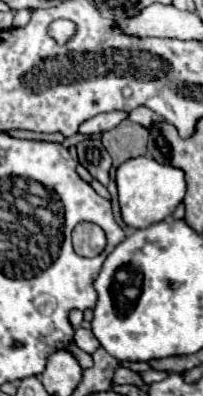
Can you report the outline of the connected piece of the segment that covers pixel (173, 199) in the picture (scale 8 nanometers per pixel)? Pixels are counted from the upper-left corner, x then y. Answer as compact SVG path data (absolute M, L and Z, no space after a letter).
M150 156L130 158L128 162L120 164L116 172L116 184L118 184L118 202L122 208L122 220L126 226L134 230L148 228L172 216L172 212L176 210L176 206L182 202L186 194L184 172L172 166L158 164Z

